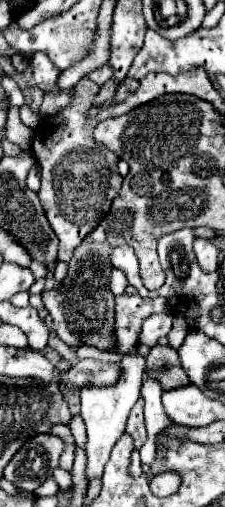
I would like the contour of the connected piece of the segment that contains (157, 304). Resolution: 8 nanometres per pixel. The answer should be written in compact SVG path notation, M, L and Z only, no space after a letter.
M118 295L116 297L116 319L114 319L114 351L128 353L138 341L138 331L144 319L152 313L168 311L166 299L144 299L140 295Z

